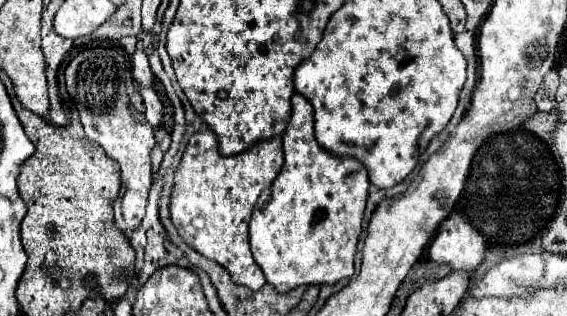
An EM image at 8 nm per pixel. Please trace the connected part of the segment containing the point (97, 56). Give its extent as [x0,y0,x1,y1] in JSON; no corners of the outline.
[65,48,155,232]

